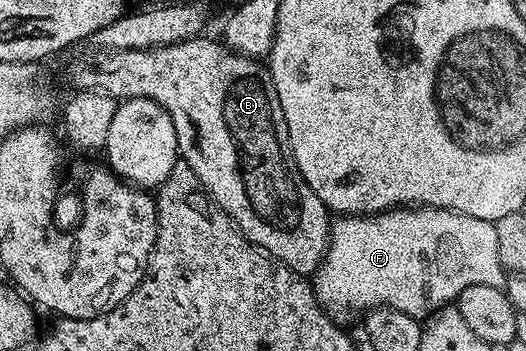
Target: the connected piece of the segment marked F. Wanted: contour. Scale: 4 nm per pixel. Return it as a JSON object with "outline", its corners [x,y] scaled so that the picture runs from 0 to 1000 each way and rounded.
{"outline":[[[787,587],[781,593],[747,593],[728,598],[724,610],[686,610],[683,615],[646,615],[629,635],[624,661],[624,712],[616,724],[616,738],[608,744],[608,761],[601,766],[597,789],[591,795],[593,823],[601,829],[601,849],[608,869],[625,889],[639,883],[684,883],[698,889],[711,883],[719,872],[740,872],[757,889],[772,889],[772,900],[787,900],[800,912],[812,909],[829,892],[842,872],[865,863],[876,832],[894,821],[899,809],[932,809],[933,815],[956,818],[962,772],[947,729],[947,661],[939,632],[909,627],[909,615],[886,615],[861,598],[842,598],[831,587]]]}

